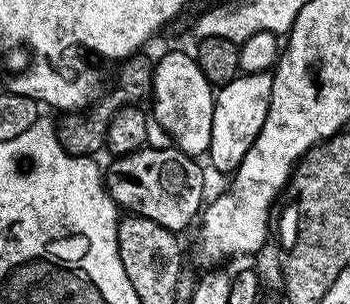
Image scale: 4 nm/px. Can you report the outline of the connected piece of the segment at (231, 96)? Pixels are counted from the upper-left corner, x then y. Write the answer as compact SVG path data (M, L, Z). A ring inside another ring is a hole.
M268 71L247 75L241 73L216 92L207 159L219 172L232 174L244 159L245 153L252 147L257 133L264 127L271 100L272 77L273 73Z

